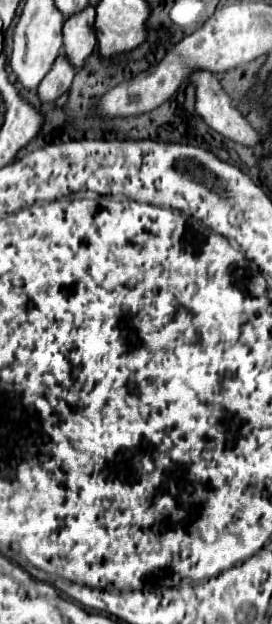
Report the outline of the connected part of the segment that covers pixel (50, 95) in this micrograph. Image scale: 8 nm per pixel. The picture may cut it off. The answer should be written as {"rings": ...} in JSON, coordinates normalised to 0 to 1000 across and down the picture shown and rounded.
{"rings":[[[221,82],[221,88],[206,91],[199,104],[184,107],[176,120],[154,127],[147,139],[140,139],[140,152],[162,165],[199,165],[228,149],[243,149],[265,136],[279,111],[265,107],[265,101],[250,98],[243,85]]]}

